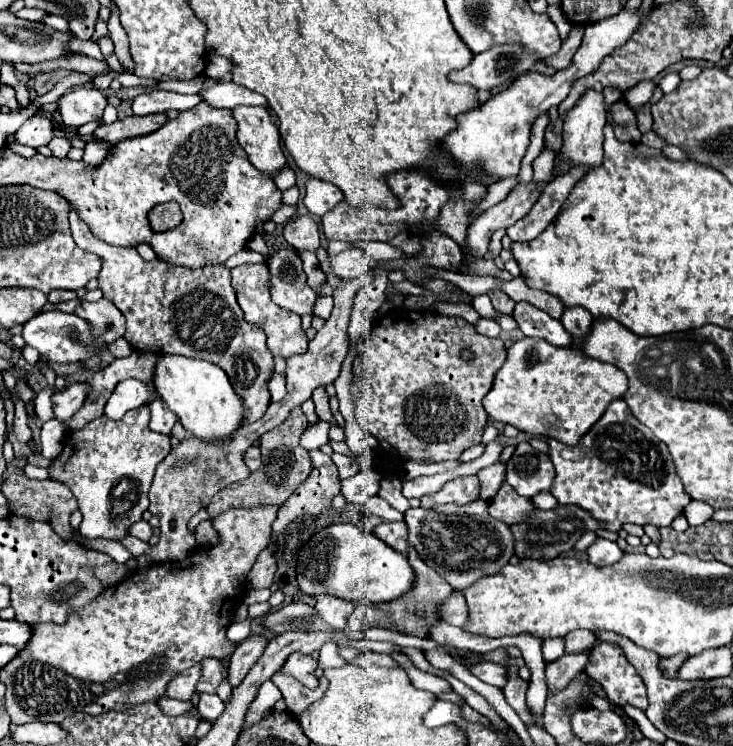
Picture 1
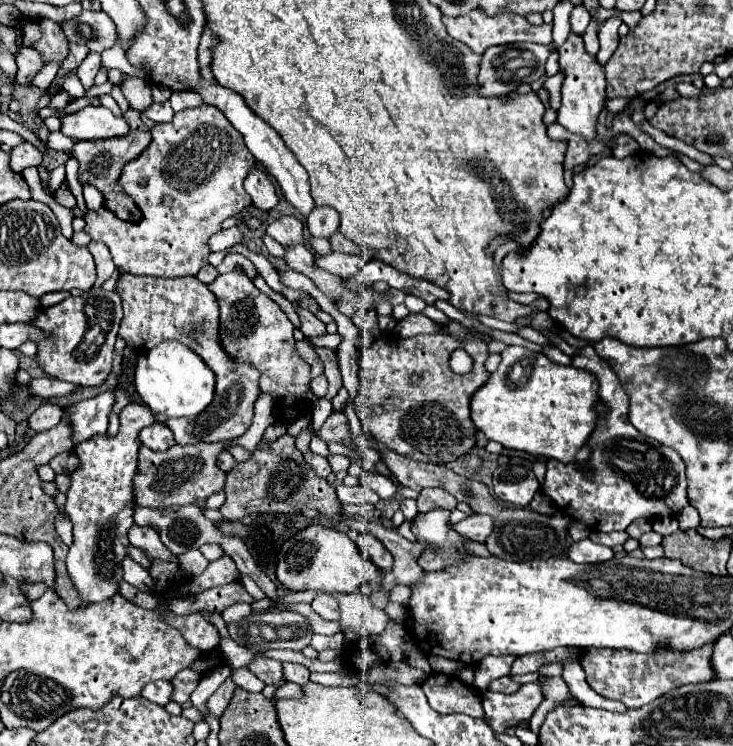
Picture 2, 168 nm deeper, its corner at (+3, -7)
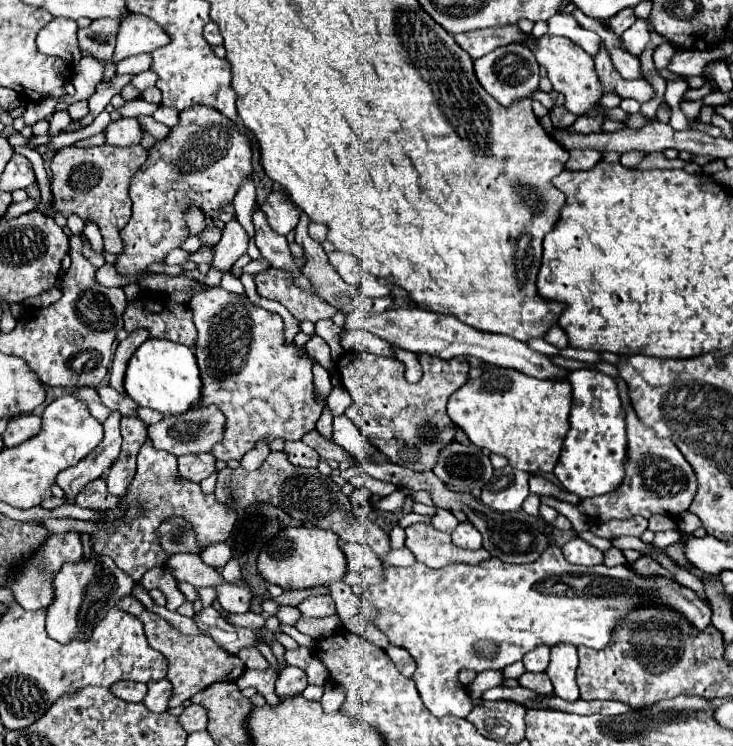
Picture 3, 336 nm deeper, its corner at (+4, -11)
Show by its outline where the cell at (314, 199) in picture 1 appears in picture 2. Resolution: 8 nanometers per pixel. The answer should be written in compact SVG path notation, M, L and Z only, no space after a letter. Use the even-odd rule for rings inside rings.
M314 207L308 215L308 231L312 237L330 237L338 229L338 213L332 207Z

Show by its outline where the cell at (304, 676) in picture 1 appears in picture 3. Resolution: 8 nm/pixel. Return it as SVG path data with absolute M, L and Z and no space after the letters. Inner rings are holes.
M285 667L275 683L277 697L291 697L307 687L307 675L299 667Z

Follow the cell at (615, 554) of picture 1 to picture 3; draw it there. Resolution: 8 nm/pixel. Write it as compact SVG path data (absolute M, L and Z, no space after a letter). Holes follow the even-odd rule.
M581 537L571 539L563 547L563 555L573 565L587 565L587 567L591 567L591 565L603 563L603 551L599 551L597 547L585 543Z

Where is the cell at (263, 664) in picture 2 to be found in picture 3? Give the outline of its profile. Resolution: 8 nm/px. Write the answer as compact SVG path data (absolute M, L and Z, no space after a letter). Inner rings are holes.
M257 647L241 649L241 651L239 651L239 659L243 661L243 665L245 665L247 669L259 669L259 671L269 669L269 661L261 655L261 651L259 651Z

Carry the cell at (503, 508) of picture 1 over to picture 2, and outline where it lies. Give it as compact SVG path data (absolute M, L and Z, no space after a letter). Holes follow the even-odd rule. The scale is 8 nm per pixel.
M470 515L452 527L458 535L478 541L478 543L484 543L486 537L492 533L492 519L488 515Z

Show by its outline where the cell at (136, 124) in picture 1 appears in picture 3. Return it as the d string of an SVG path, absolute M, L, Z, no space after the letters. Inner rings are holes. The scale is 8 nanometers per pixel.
M141 145L131 147L65 147L59 149L51 161L53 171L53 195L55 195L55 209L69 217L77 213L81 219L93 219L105 239L105 251L117 255L123 249L123 241L119 231L131 219L131 197L129 197L129 179L131 175L145 163L147 151Z

